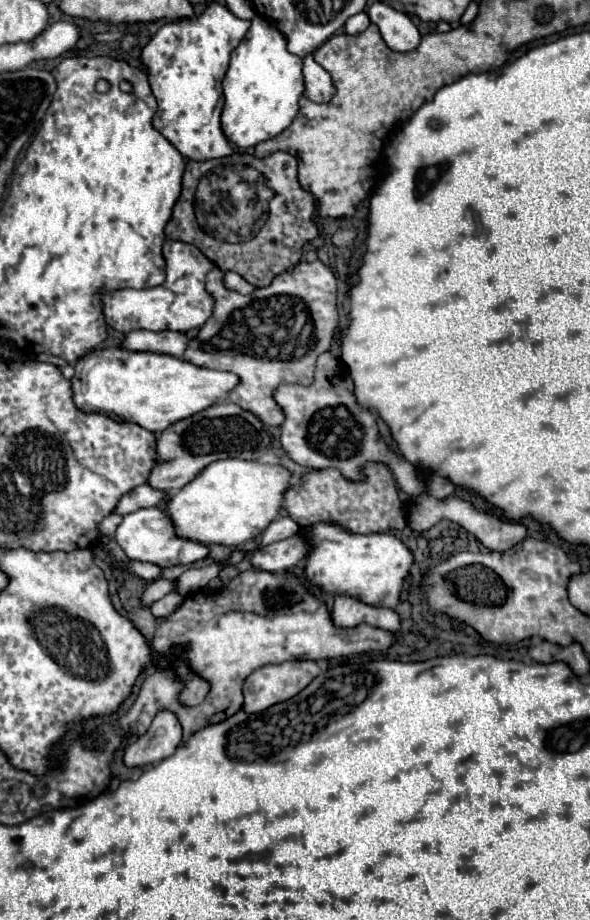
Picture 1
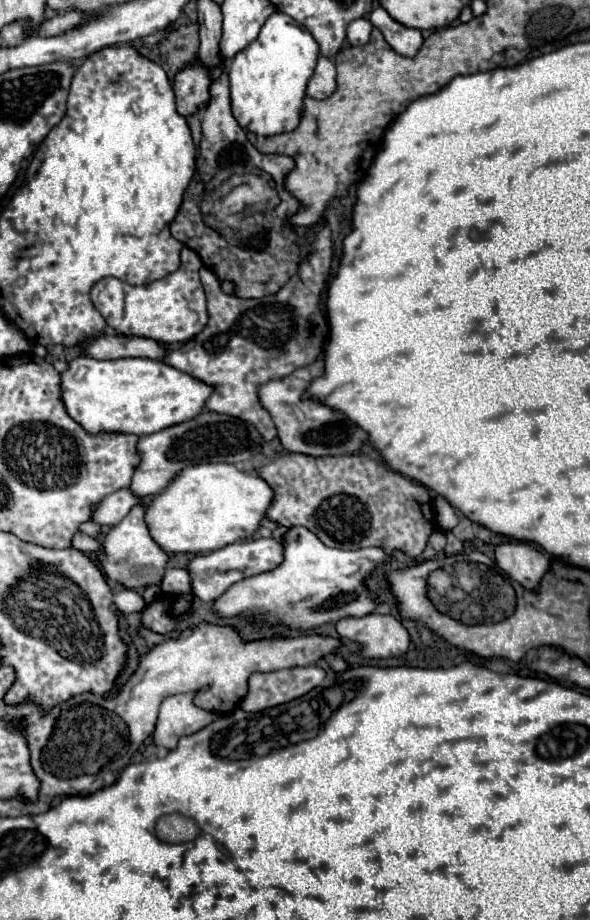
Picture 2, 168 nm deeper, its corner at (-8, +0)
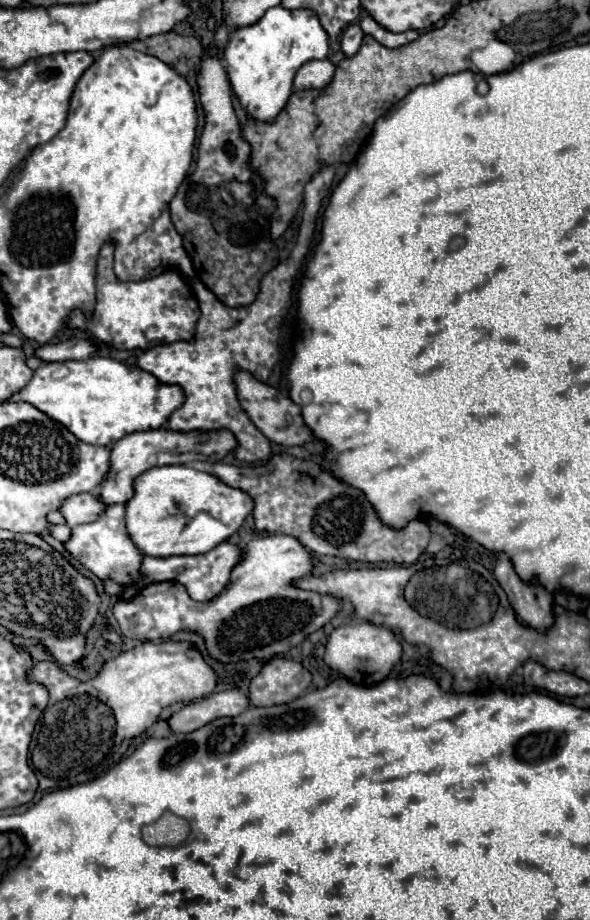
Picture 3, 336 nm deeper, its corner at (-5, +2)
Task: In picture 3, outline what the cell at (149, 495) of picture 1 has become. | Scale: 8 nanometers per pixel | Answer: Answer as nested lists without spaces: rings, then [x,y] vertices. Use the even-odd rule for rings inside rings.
[[[96,494],[70,496],[60,508],[60,512],[64,514],[66,524],[70,528],[74,528],[78,524],[94,522],[96,518],[100,518],[100,514],[104,514],[104,510],[106,510],[106,506],[104,506],[104,502],[96,502]]]

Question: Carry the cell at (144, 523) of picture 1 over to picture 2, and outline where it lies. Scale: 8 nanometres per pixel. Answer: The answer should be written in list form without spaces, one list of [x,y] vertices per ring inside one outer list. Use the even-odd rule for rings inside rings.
[[[133,506],[131,512],[115,524],[101,538],[101,552],[97,554],[99,566],[107,578],[125,586],[125,588],[147,588],[159,586],[167,566],[167,554],[151,540],[147,526],[143,524],[143,506]]]

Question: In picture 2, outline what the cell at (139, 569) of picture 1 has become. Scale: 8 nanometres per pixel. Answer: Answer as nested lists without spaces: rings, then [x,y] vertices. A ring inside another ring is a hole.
[[[77,532],[77,534],[73,536],[71,544],[73,544],[77,550],[87,552],[87,554],[97,554],[97,552],[99,552],[99,540],[97,540],[97,538],[91,538],[91,536],[83,534],[83,532]]]

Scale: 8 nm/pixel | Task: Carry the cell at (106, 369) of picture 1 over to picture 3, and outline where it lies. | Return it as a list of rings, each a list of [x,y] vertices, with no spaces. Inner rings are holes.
[[[92,356],[88,360],[74,362],[52,362],[38,368],[18,394],[12,396],[14,402],[30,402],[52,420],[64,424],[78,440],[94,446],[108,446],[118,442],[120,438],[138,432],[138,430],[156,430],[168,424],[172,410],[178,410],[184,404],[184,392],[180,386],[164,386],[164,382],[156,382],[152,374],[144,374],[144,370],[136,370],[136,366],[118,362],[114,358]]]

